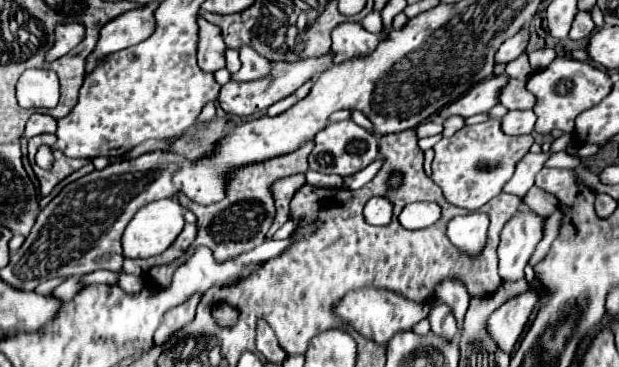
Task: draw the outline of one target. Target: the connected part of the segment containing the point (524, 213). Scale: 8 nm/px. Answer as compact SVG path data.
M521 208L501 230L499 244L499 274L503 280L519 280L525 276L525 266L543 238L545 218L529 208Z

